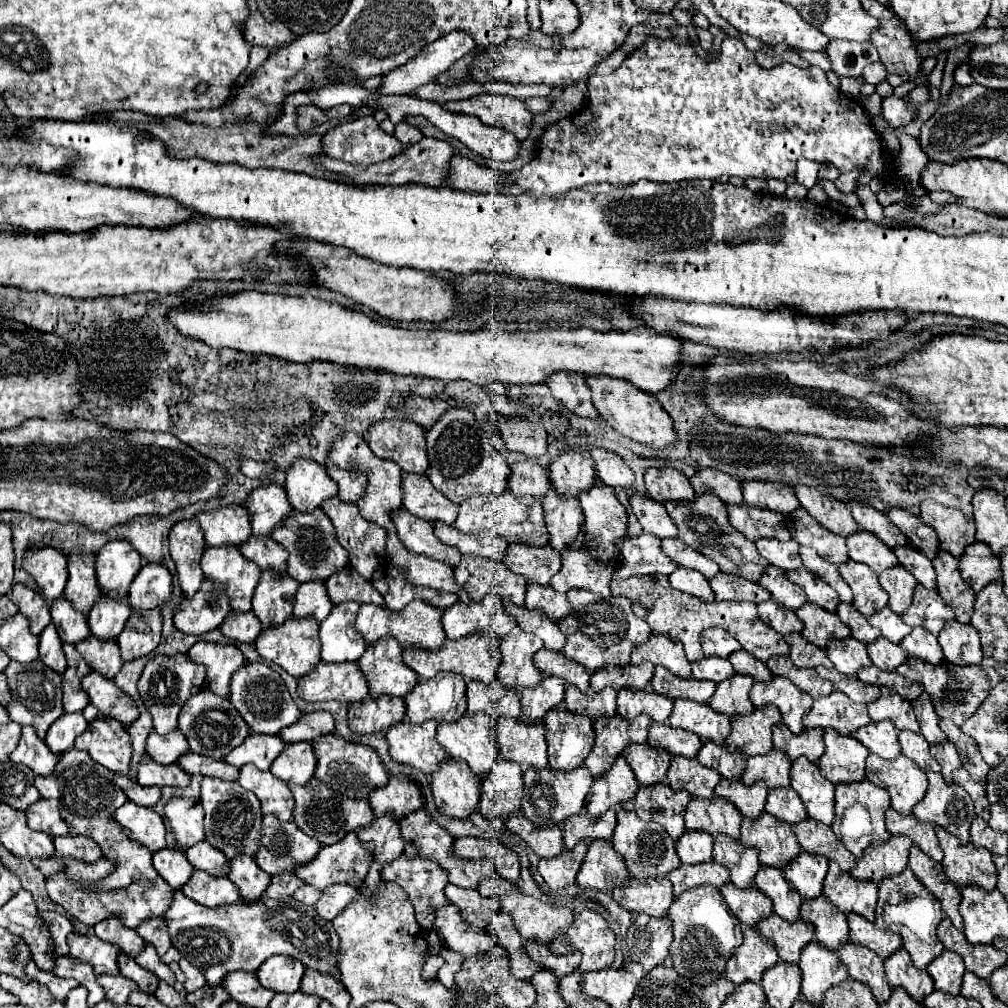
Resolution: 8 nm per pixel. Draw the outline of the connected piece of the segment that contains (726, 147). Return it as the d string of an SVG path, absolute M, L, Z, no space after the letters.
M732 37L724 39L722 55L716 61L698 57L692 45L678 45L672 39L648 39L648 43L628 55L610 75L592 75L588 79L588 93L588 105L582 113L560 119L544 129L536 157L520 171L500 175L466 157L454 155L448 185L476 193L500 191L558 197L586 183L636 183L638 179L674 183L684 179L718 179L722 175L786 179L786 175L794 175L800 157L834 165L842 173L862 167L882 181L894 175L892 167L888 169L884 165L882 141L872 123L868 123L868 113L864 113L856 99L842 95L820 67L798 69L782 63L764 69L756 63L754 53Z

